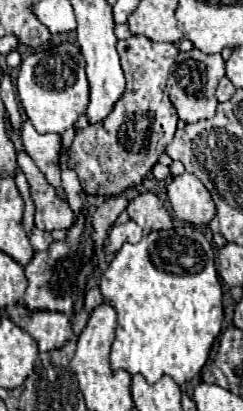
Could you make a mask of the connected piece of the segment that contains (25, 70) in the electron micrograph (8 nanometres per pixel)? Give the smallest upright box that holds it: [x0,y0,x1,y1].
[16,42,88,134]

